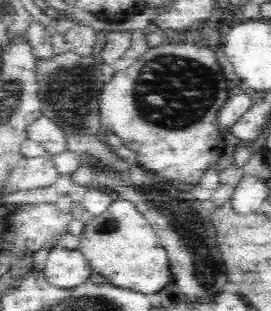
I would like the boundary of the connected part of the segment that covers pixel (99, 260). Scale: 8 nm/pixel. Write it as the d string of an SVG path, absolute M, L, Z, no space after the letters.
M117 198L105 213L84 225L79 237L79 250L91 271L103 275L113 286L149 295L161 291L171 279L168 252L165 253L155 228L149 225L147 215L132 200Z

